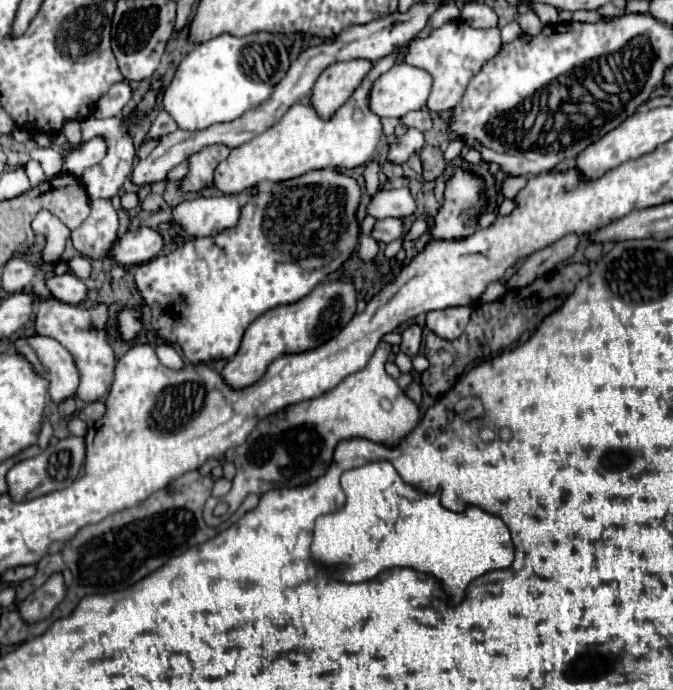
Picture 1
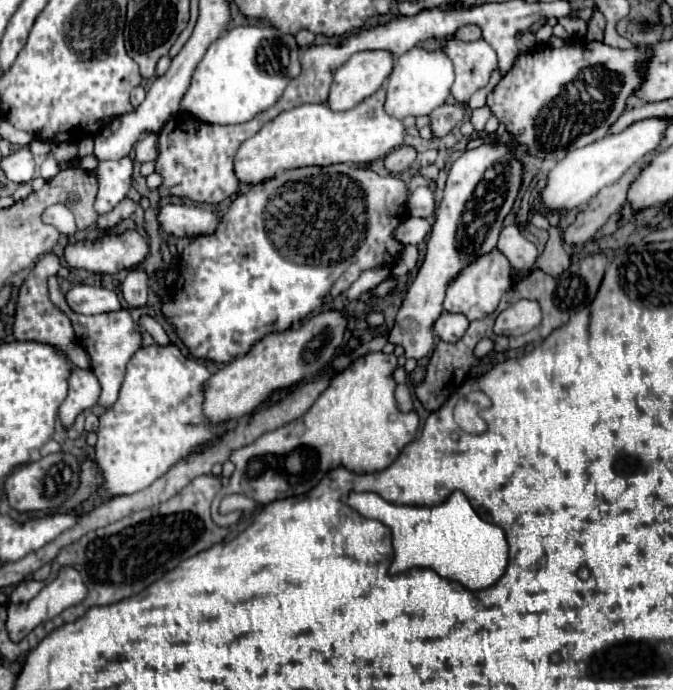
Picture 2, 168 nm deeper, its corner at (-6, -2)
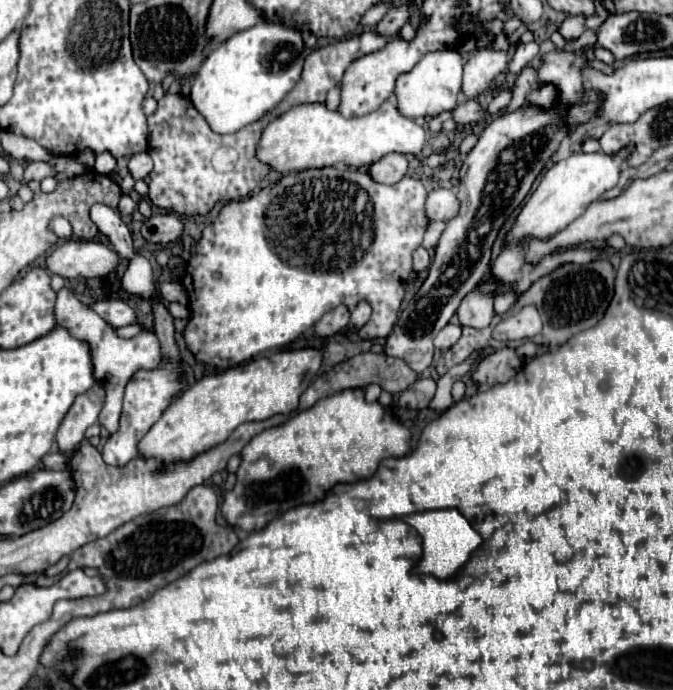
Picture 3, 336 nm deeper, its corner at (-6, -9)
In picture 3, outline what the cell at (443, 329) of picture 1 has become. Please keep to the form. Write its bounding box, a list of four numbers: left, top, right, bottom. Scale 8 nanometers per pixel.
[434,324,462,350]

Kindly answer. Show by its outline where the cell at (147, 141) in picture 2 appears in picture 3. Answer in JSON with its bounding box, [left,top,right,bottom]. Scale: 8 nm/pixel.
[128,152,152,180]

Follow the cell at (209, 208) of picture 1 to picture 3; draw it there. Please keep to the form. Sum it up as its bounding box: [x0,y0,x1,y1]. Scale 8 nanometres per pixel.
[142,214,182,244]

